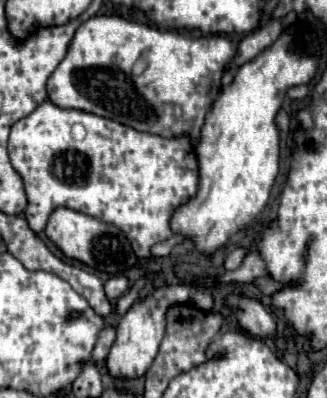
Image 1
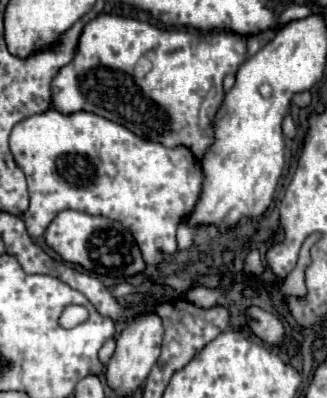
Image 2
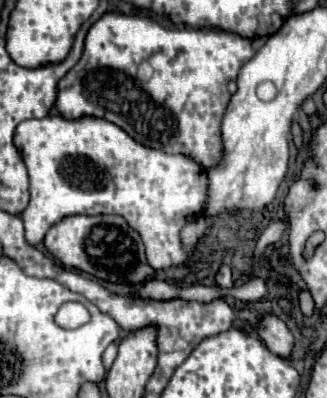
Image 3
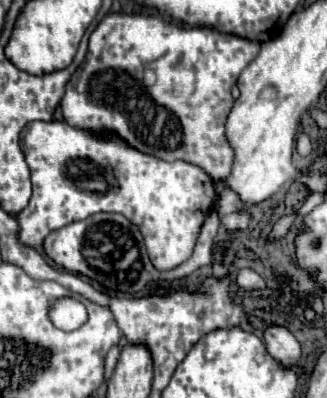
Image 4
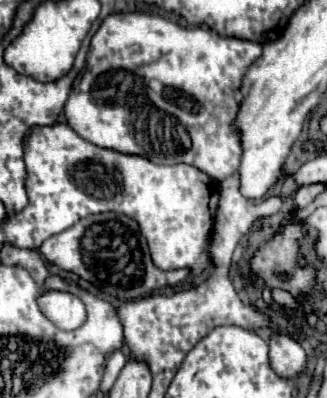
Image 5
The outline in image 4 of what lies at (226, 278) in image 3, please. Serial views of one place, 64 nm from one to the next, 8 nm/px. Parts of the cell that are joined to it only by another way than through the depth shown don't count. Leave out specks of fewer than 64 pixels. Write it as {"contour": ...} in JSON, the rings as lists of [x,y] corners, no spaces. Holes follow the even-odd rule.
{"contour":[[[212,210],[208,214],[208,220],[204,222],[204,228],[200,230],[200,236],[198,236],[198,242],[196,242],[196,248],[194,248],[194,254],[190,256],[190,260],[186,260],[182,266],[172,268],[168,272],[158,272],[152,266],[140,230],[122,214],[94,214],[94,216],[88,216],[86,220],[76,220],[72,224],[66,224],[64,228],[58,228],[46,236],[44,250],[58,266],[66,268],[68,272],[84,274],[90,280],[104,286],[106,290],[120,290],[120,292],[128,292],[128,294],[138,294],[138,292],[144,292],[144,288],[150,290],[154,284],[158,284],[162,280],[184,278],[204,264],[212,265],[215,277],[229,276],[228,267],[222,264],[211,264],[210,261],[212,240],[218,232],[218,224],[220,224],[218,212]]]}

